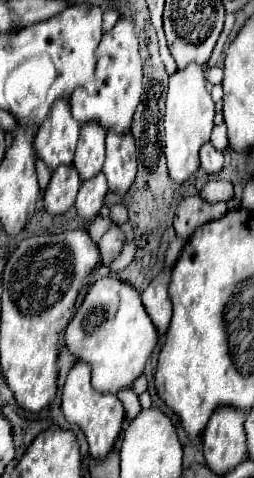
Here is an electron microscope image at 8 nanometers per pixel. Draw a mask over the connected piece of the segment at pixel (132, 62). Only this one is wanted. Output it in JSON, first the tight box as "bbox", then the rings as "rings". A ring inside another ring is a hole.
{"bbox":[70,16,142,134],"rings":[[[120,16],[116,26],[102,36],[102,42],[96,54],[98,54],[98,64],[96,64],[96,76],[94,76],[94,90],[76,88],[72,92],[70,96],[72,116],[80,124],[96,120],[106,130],[112,128],[124,134],[130,130],[130,122],[142,94],[142,60],[138,54],[138,36],[132,20]]]}

